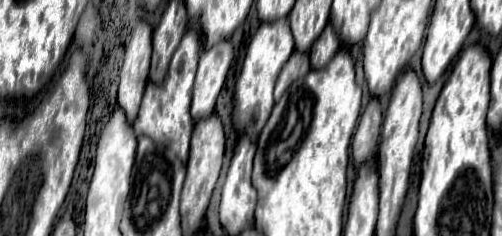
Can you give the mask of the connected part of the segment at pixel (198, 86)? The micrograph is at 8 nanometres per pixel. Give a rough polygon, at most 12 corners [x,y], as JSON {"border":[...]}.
{"border":[[233,46],[201,54],[191,102],[195,122],[215,112]]}

